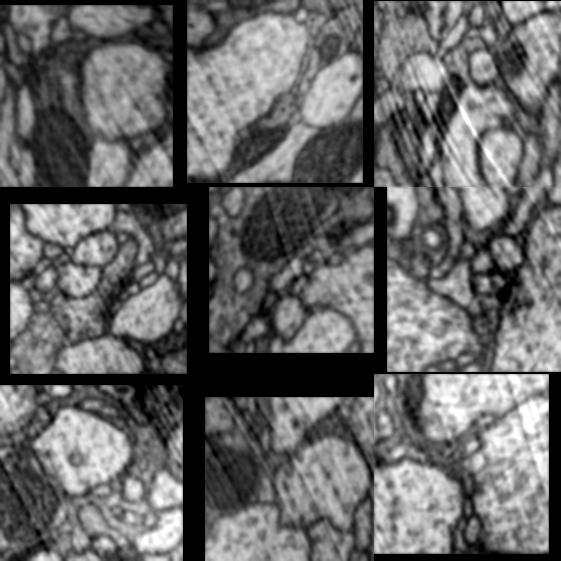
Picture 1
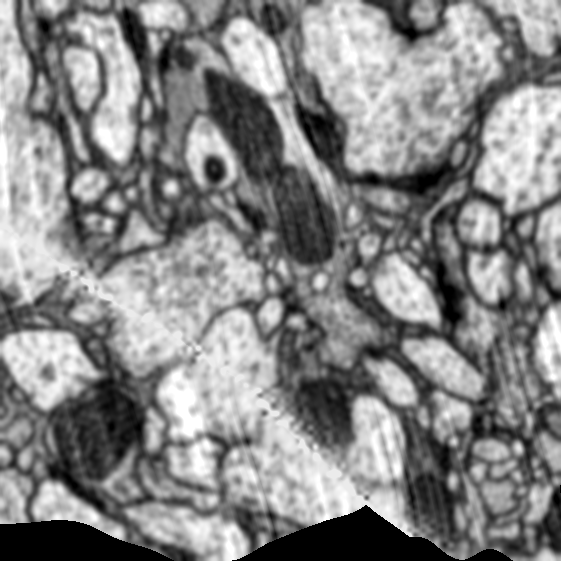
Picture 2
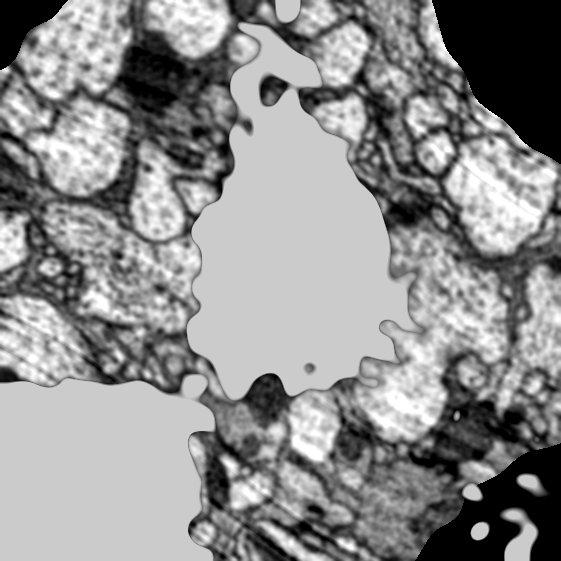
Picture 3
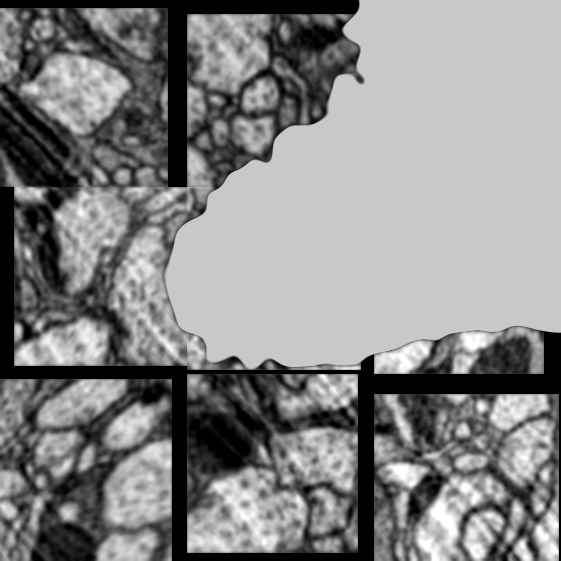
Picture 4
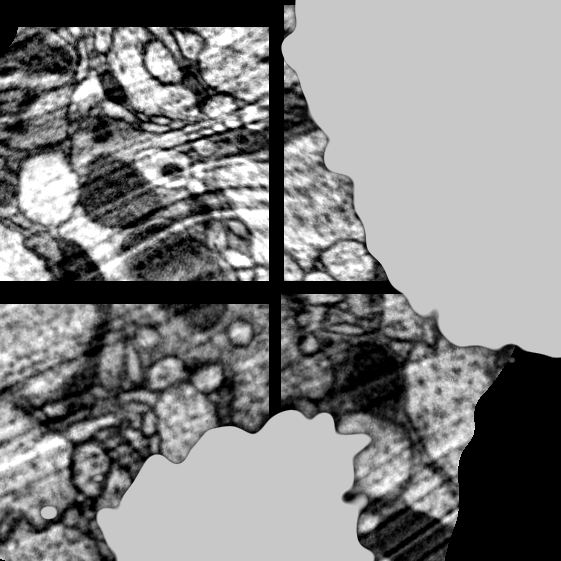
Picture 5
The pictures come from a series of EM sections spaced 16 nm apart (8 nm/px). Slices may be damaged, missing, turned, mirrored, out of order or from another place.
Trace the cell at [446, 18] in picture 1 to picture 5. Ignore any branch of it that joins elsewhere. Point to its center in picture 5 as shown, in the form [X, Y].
[46, 60]

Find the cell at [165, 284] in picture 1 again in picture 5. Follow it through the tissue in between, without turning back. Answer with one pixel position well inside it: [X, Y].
[187, 424]

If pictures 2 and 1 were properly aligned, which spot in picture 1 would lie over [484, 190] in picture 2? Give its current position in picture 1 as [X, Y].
[99, 226]

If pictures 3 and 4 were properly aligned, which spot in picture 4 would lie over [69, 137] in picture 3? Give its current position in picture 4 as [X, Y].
[320, 470]

